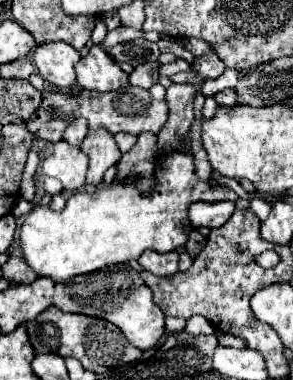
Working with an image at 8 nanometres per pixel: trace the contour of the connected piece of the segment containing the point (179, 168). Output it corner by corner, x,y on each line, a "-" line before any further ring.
185,152
159,154
155,176
157,186
149,194
137,194
133,186
113,184
97,190
97,194
73,194
63,212
53,212
47,206
35,208
35,212
25,216
19,230
23,260
37,272
37,276
47,276
55,282
67,284
75,276
89,274
111,264
137,260
145,250
177,250
187,242
187,208
191,202
237,198
237,194
225,186
213,190
209,182
199,180
193,170
193,156

